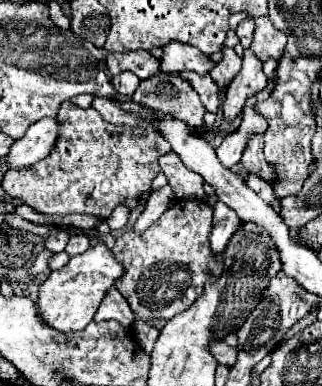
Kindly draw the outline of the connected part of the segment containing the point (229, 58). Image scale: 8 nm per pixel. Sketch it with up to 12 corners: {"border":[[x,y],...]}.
{"border":[[232,47],[222,49],[222,59],[210,75],[222,91],[240,69],[240,57]]}

